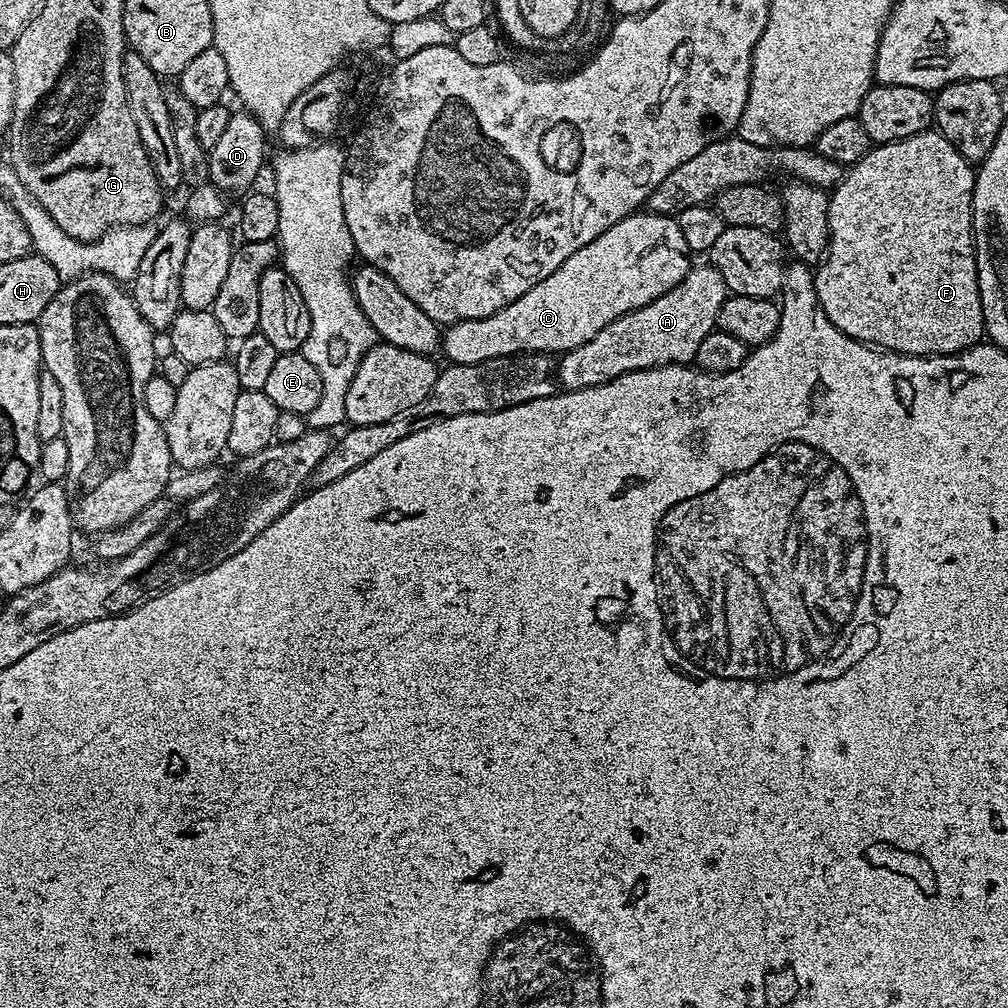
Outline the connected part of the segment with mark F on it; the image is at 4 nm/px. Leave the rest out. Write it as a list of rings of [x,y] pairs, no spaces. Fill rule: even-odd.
[[[938,130],[919,132],[905,140],[877,144],[857,164],[841,175],[840,183],[831,189],[828,198],[828,254],[814,272],[816,293],[826,318],[850,338],[881,350],[901,352],[903,356],[949,356],[965,352],[985,339],[984,311],[976,273],[976,245],[972,231],[972,191],[976,173],[973,165]]]

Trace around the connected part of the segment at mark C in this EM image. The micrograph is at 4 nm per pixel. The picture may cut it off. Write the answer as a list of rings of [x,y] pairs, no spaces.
[[[637,211],[582,246],[578,254],[570,254],[550,278],[542,278],[518,302],[510,302],[510,306],[485,320],[447,325],[442,332],[442,352],[453,364],[486,362],[499,356],[517,356],[519,352],[569,352],[582,342],[590,342],[598,330],[610,326],[622,314],[638,310],[678,286],[688,273],[688,259],[686,238],[682,238],[675,218]]]

